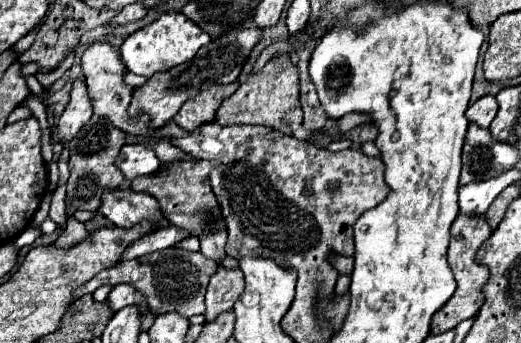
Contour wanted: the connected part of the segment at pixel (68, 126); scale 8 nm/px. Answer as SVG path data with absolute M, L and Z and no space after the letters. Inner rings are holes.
M81 80L73 82L73 92L71 92L71 102L67 104L65 112L61 114L59 122L57 122L57 140L65 146L69 144L69 140L73 136L77 136L77 132L81 130L81 126L85 126L91 118L91 102L87 96L87 86Z

